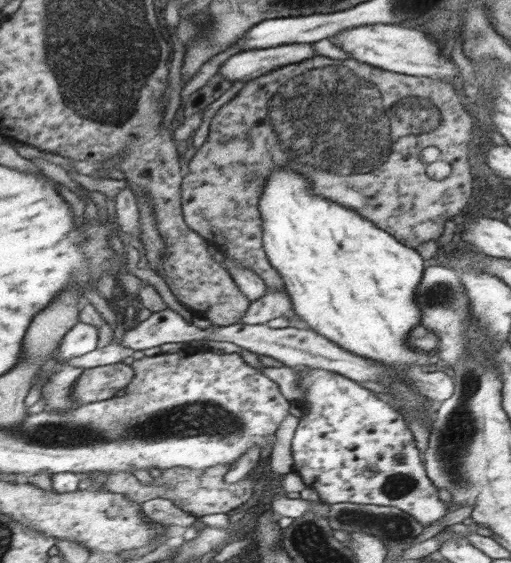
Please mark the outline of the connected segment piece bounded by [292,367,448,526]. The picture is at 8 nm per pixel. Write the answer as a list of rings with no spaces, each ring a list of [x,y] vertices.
[[[295,367],[295,370],[301,374],[299,379],[299,388],[305,392],[304,408],[308,409],[308,414],[299,420],[298,428],[292,440],[292,454],[293,454],[293,470],[296,474],[303,478],[308,487],[316,490],[319,498],[328,505],[339,503],[351,503],[358,505],[375,505],[375,506],[394,506],[407,514],[410,514],[414,519],[420,521],[422,525],[426,526],[436,520],[440,520],[448,513],[446,504],[440,500],[438,488],[428,478],[425,466],[423,465],[422,455],[418,451],[415,437],[410,431],[405,418],[403,418],[390,403],[382,402],[373,394],[373,386],[360,386],[356,381],[349,380],[340,374],[323,370],[322,368],[310,367]]]

